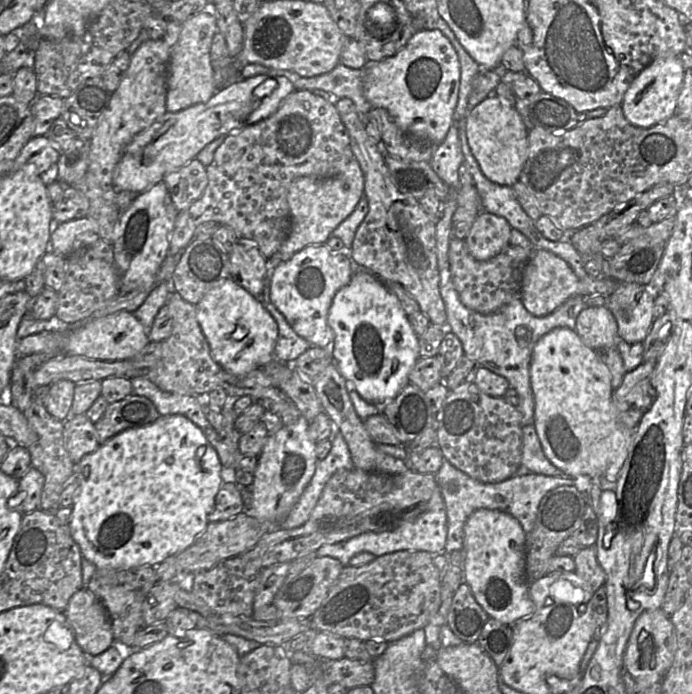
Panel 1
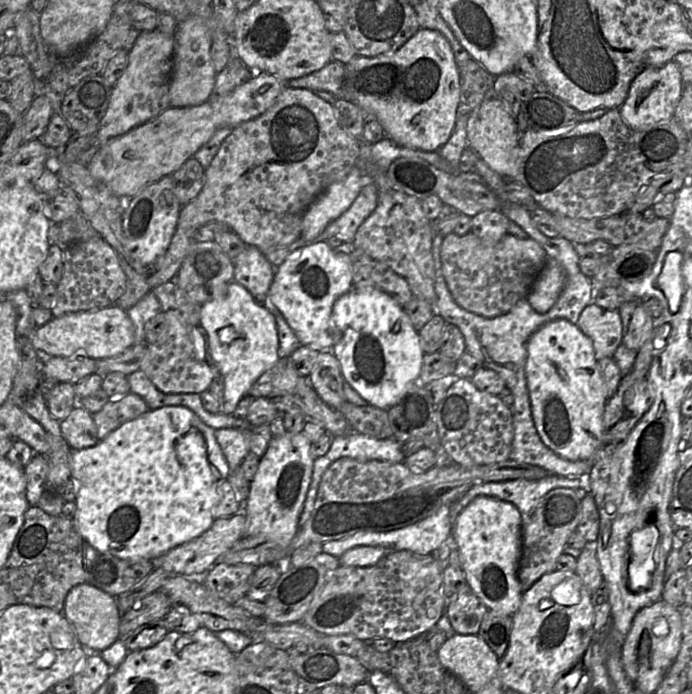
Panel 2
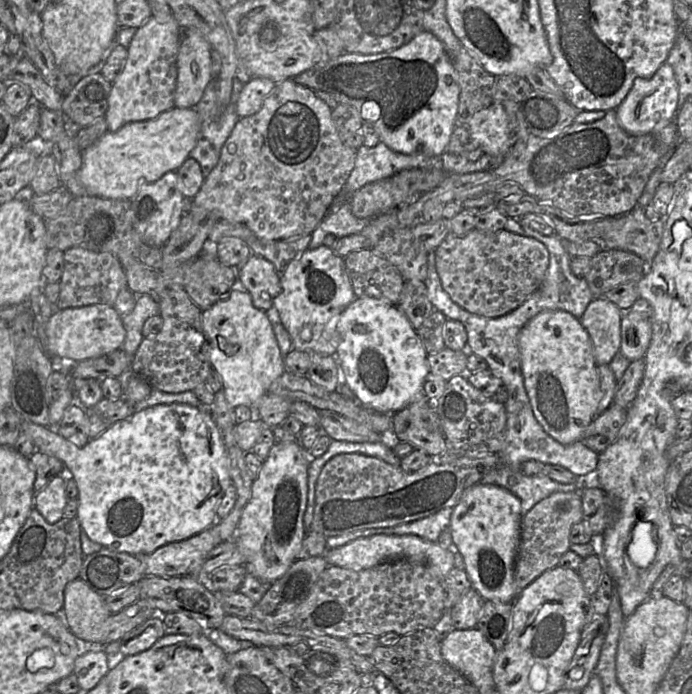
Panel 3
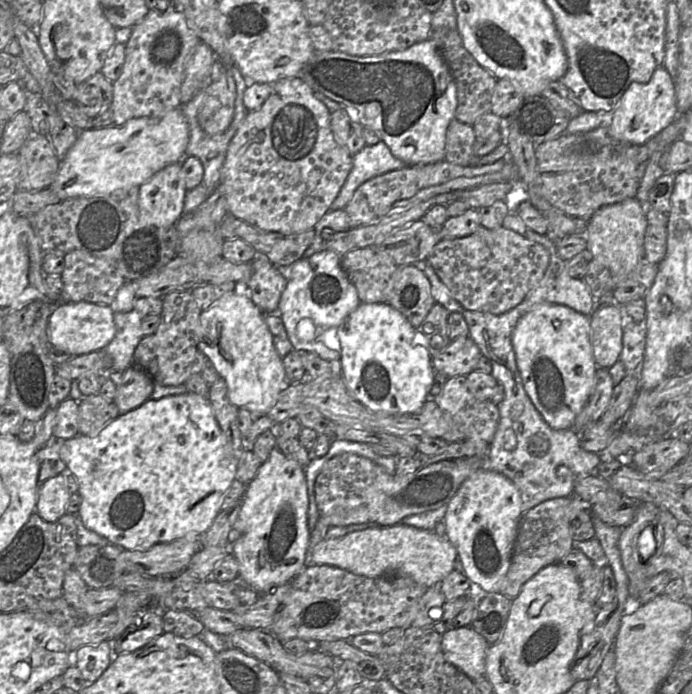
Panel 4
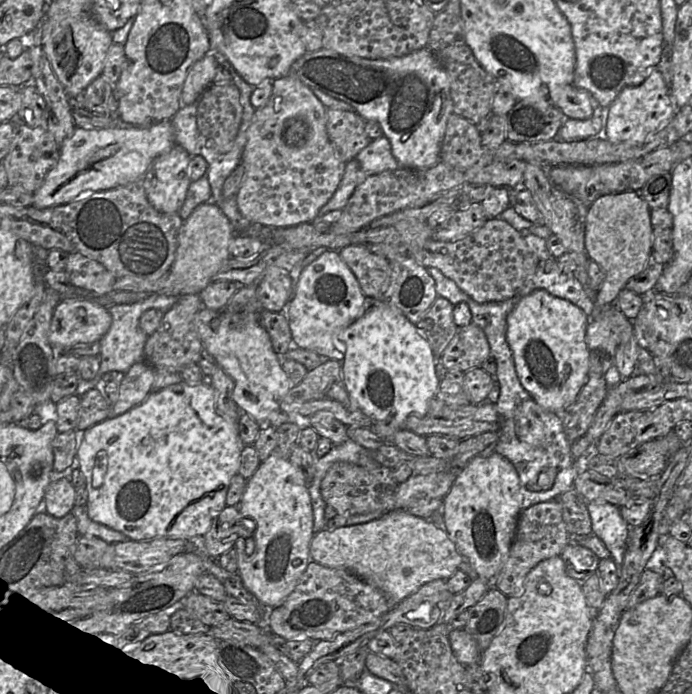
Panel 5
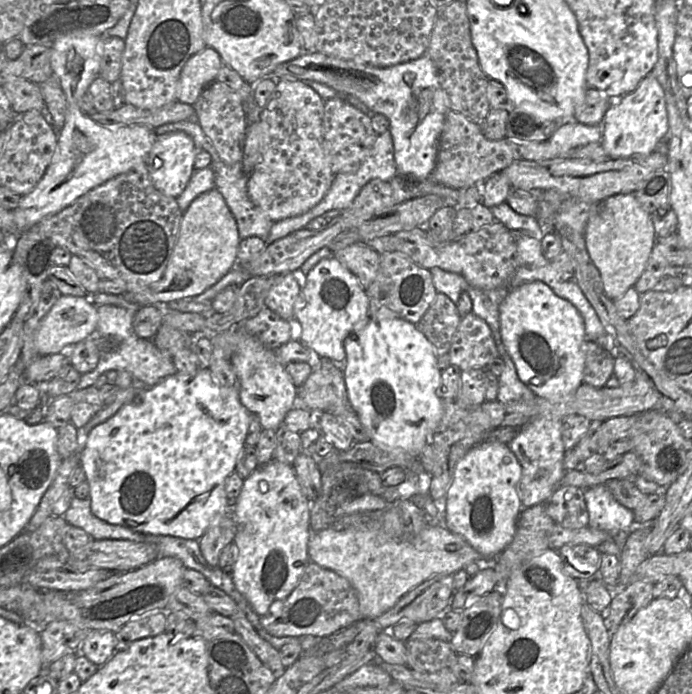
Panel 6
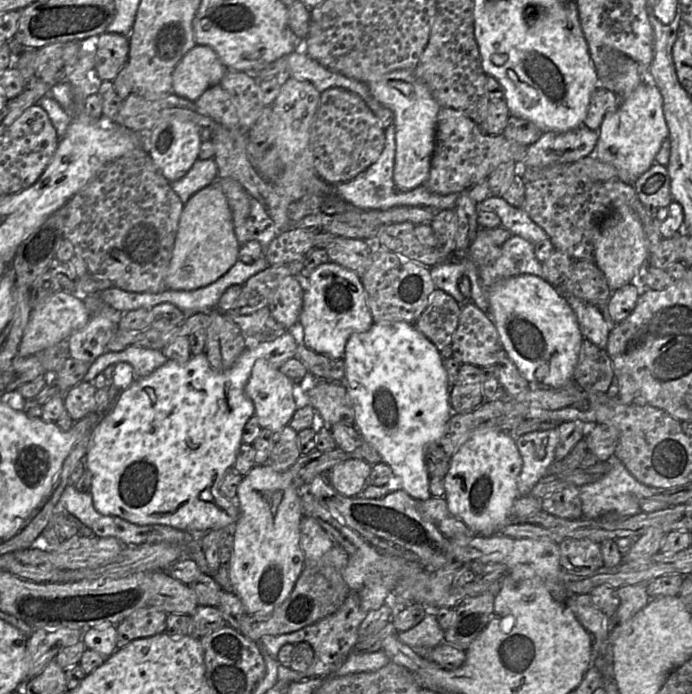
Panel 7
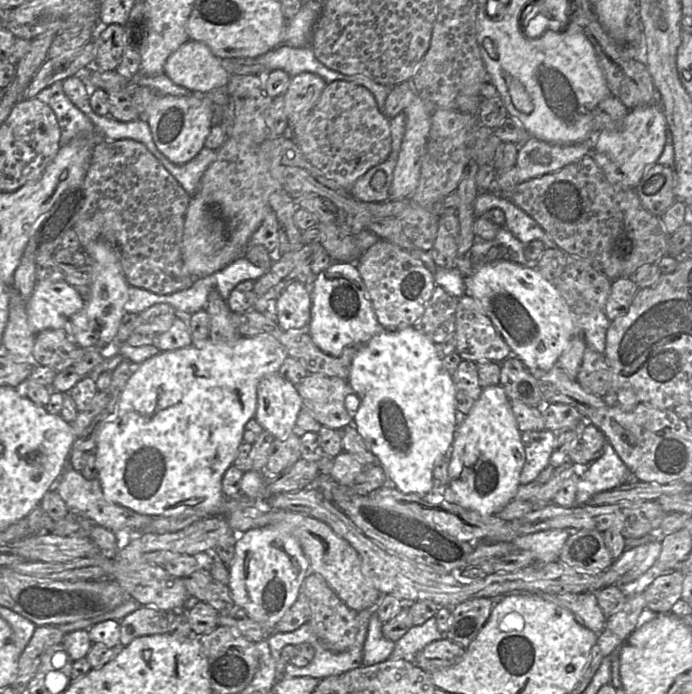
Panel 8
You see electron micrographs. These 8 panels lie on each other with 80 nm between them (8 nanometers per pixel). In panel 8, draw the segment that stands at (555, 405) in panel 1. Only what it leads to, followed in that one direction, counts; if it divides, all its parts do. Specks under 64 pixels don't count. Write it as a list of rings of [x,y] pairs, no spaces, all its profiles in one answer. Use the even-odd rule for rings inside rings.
[[[509,261],[476,266],[464,279],[466,294],[481,306],[500,335],[529,370],[548,371],[577,334],[570,309],[556,289],[535,267]]]

